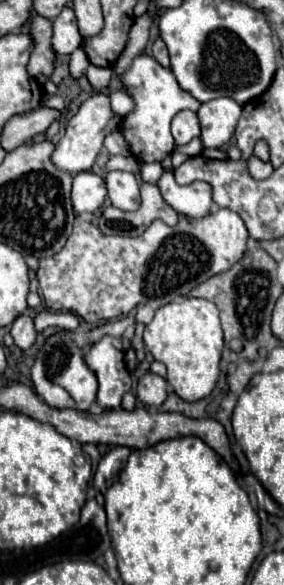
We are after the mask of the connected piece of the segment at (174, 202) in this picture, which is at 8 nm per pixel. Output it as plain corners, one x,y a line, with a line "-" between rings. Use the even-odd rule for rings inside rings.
164,172
160,176
160,182
156,182
156,186
160,188
164,202
172,206
178,214
184,214
188,218
202,218
210,212
212,188
206,182
194,182
188,186
180,186
176,184
170,172

